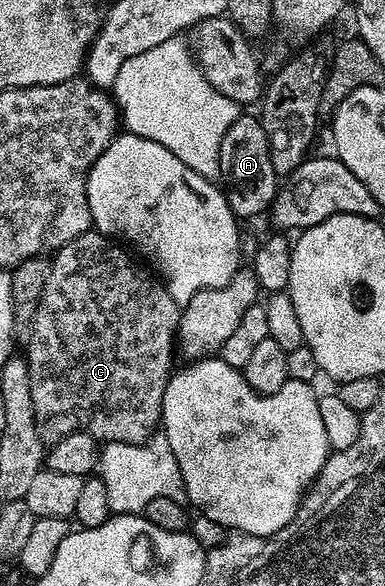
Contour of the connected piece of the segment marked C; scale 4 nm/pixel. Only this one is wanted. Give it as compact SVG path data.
M90 230L79 234L79 238L75 238L58 248L52 257L47 282L43 286L41 301L33 315L33 323L28 329L28 332L30 331L29 352L27 351L29 377L31 378L31 402L35 410L35 422L39 430L39 438L46 445L54 444L59 438L67 438L67 434L75 434L76 432L91 434L98 442L105 444L141 444L158 431L161 422L163 394L169 377L175 371L173 352L175 356L175 345L178 343L177 323L181 320L181 308L178 301L171 298L171 294L164 283L157 278L152 280L124 250L126 251L120 243L114 242L108 235Z

